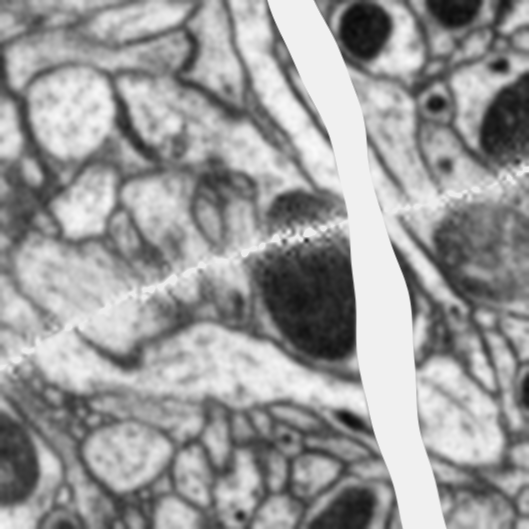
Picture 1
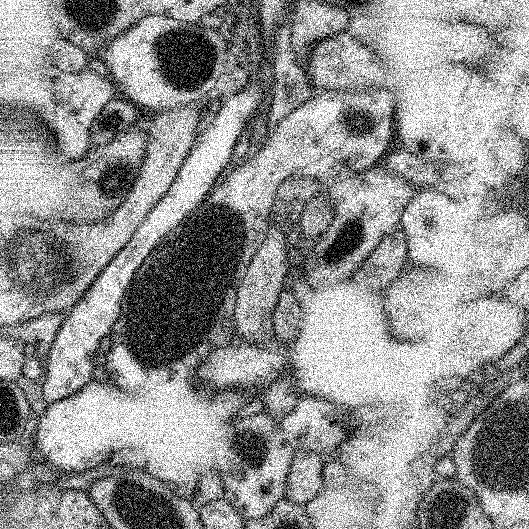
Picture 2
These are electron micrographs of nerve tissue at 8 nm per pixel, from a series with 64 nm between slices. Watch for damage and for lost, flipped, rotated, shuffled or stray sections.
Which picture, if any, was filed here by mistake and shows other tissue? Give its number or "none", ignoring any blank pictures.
none

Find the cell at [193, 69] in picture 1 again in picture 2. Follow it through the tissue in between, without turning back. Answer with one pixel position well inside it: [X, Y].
[312, 21]

